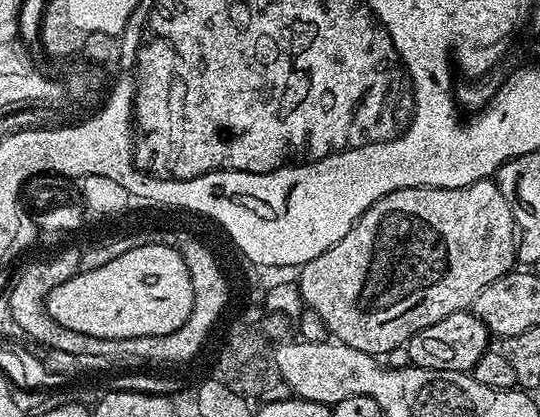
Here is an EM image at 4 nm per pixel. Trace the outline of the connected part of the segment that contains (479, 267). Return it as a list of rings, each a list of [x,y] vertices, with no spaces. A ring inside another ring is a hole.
[[[485,179],[475,181],[473,185],[466,187],[454,187],[453,189],[427,189],[427,187],[410,187],[409,189],[395,189],[390,191],[382,199],[378,199],[366,210],[364,214],[330,247],[330,251],[322,251],[318,259],[310,259],[310,263],[299,266],[300,281],[300,300],[307,308],[312,309],[318,315],[318,319],[324,324],[325,330],[341,345],[349,345],[358,351],[366,351],[373,355],[387,355],[394,350],[407,346],[418,331],[438,323],[438,319],[446,319],[446,315],[463,313],[471,310],[476,304],[478,295],[494,283],[494,279],[502,279],[502,275],[513,272],[516,260],[516,224],[510,211],[510,203],[506,203],[506,195],[497,187],[495,180]]]

